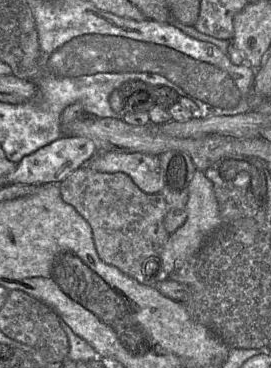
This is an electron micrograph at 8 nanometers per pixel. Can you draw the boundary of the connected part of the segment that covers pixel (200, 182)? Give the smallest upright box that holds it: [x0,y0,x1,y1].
[159,169,219,273]

